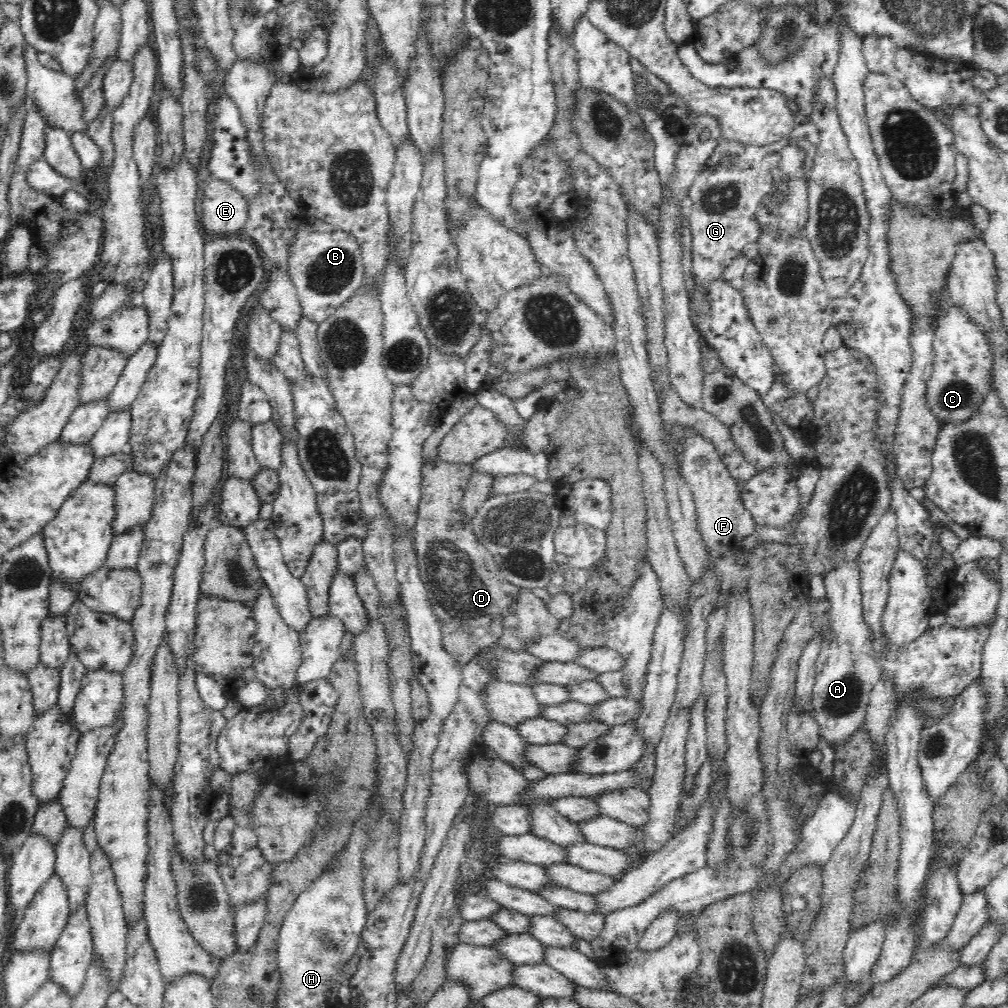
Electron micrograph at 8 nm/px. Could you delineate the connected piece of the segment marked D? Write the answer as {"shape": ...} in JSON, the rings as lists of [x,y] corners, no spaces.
{"shape":[[[439,455],[426,459],[413,528],[420,576],[441,622],[445,650],[461,667],[498,643],[504,632],[504,612],[520,592],[519,586],[501,579],[494,557],[476,538],[470,520],[459,512],[472,472],[471,465],[447,463]]]}

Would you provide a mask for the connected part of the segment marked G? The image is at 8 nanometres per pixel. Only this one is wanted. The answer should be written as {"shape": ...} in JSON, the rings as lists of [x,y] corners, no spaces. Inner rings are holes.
{"shape":[[[783,138],[770,146],[746,146],[740,142],[720,140],[712,156],[705,163],[689,191],[692,202],[690,214],[691,270],[698,290],[690,296],[689,309],[701,314],[710,312],[704,288],[713,281],[723,279],[726,268],[740,256],[747,244],[753,243],[761,235],[761,227],[755,216],[761,208],[764,196],[773,192],[772,169],[779,169],[781,151],[787,146],[798,146],[808,155],[804,162],[804,173],[810,174],[814,167],[817,147],[800,140],[790,142]]]}

